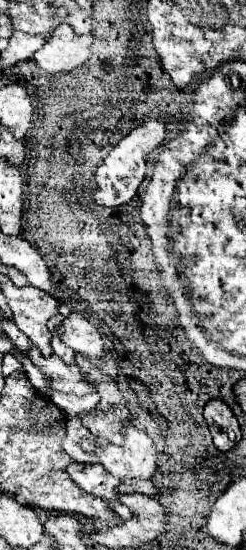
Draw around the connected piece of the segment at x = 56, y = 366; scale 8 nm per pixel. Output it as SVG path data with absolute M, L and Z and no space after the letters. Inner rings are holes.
M35 345L23 351L23 355L31 359L31 363L45 375L45 379L51 381L53 391L73 393L73 395L87 395L95 391L95 387L83 379L77 365L67 365L57 355L43 357Z

